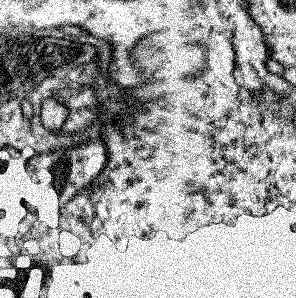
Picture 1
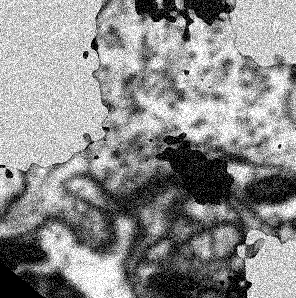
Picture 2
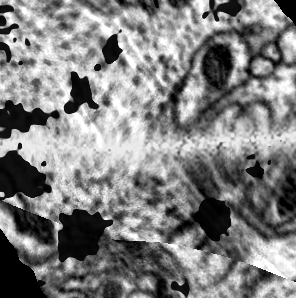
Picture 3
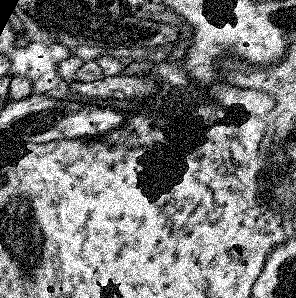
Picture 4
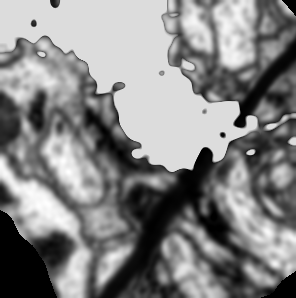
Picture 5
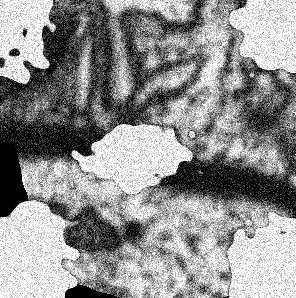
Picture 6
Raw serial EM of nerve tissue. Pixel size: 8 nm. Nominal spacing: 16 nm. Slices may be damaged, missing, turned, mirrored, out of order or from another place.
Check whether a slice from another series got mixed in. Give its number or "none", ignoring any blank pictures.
5

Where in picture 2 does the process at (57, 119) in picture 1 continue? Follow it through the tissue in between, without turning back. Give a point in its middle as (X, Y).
(224, 239)

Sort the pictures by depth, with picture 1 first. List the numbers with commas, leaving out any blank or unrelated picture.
1, 6, 2, 3, 4

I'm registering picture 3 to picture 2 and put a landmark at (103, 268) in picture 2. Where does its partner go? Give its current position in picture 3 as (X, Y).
(268, 254)

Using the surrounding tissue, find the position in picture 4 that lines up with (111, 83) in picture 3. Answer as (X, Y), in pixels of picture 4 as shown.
(107, 219)

